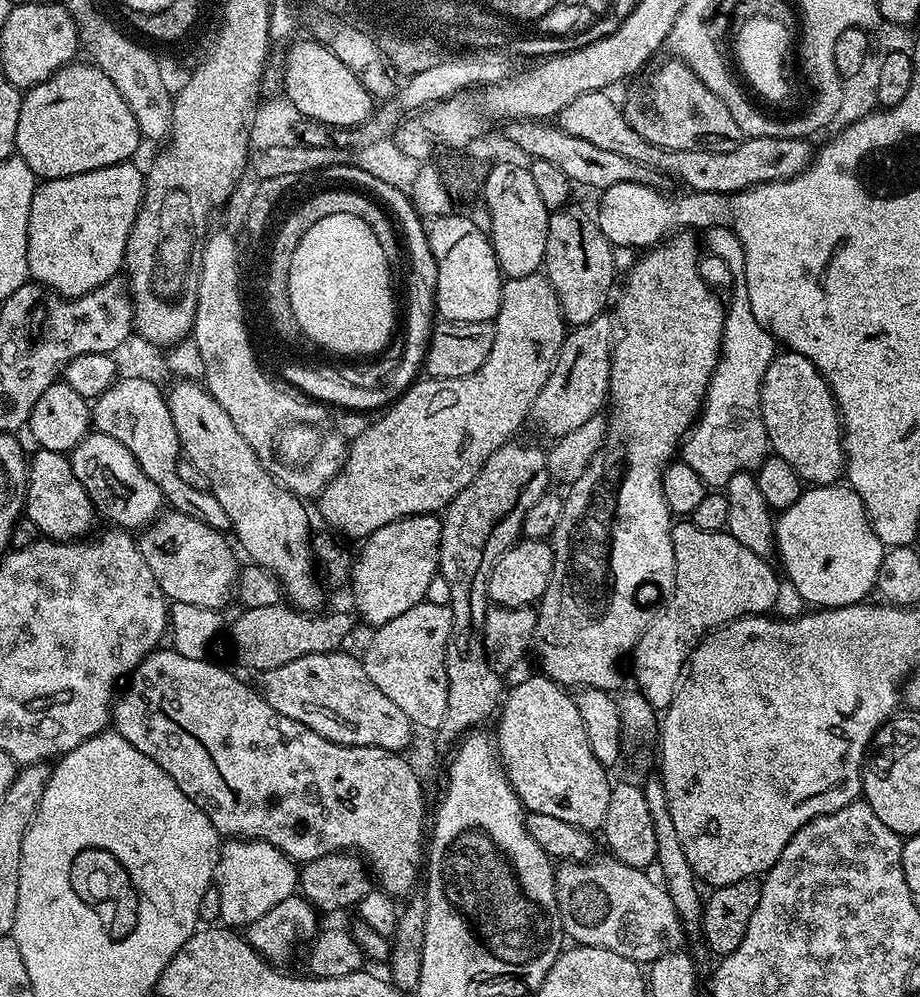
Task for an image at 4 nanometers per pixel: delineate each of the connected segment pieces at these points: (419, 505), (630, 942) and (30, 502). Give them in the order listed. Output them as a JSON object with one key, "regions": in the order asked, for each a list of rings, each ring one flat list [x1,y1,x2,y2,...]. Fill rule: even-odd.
{"regions":[[[537,274,535,276,527,276,526,278,505,279,500,290,500,309,498,310,494,323,496,333,494,334,494,342,490,346,488,360,481,368,474,370,474,374,463,376,462,378,454,378,453,380,438,380,435,378,417,379,389,407,393,408,381,420,373,419,369,423,368,429,358,439,351,441,349,454,344,459,344,465,340,467,340,473,325,486,324,491,318,497,320,516,334,531,341,532,344,536,349,536,350,539,356,540,355,542,360,542,370,534,374,534,374,530,382,530,382,526,386,526,395,520,401,520,407,516,423,516,425,514,439,513,441,510,447,508,449,502,462,489,470,486,470,482,480,473,484,463,503,444,509,443,515,437,512,435,523,426,524,419,526,421,529,419,534,398,538,398,542,386,546,386,546,378,550,378,550,370,558,358,558,350,562,346,566,335,566,321,560,309,558,298,550,286,547,275]],[[596,859,564,862,556,868,556,897,565,937,576,944,614,950,614,954,622,954,622,958,630,958,641,966,650,966,658,958,662,958,662,954,677,951,683,945,680,943,684,940,686,927,680,920,678,910,674,908,674,902,670,900,664,884,655,884,645,869,626,866,618,859]],[[40,448,30,456,30,479,28,495,24,498,24,512,34,526,38,526,41,537,49,540,79,540,93,531,98,513,92,505,86,486,74,475,71,459,63,452]]]}

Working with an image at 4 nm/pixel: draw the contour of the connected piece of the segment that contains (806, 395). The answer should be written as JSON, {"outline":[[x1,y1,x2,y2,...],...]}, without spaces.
{"outline":[[791,350,772,359,760,387,760,413,771,451,780,456,812,486,835,484,845,475,846,453,840,410,826,378,810,358]]}

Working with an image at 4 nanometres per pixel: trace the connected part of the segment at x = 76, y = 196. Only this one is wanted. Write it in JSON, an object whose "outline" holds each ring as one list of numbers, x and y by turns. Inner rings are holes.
{"outline":[[125,162,105,168,95,168,92,172,37,183,36,193,30,202,26,250,28,274,35,283,71,298,86,294,121,275,126,242,130,238,130,230,134,226,144,197,145,173,139,172,134,165,135,163]]}

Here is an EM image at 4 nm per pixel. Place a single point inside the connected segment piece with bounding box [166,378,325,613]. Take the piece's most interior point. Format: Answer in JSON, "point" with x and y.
{"point":[270,521]}

